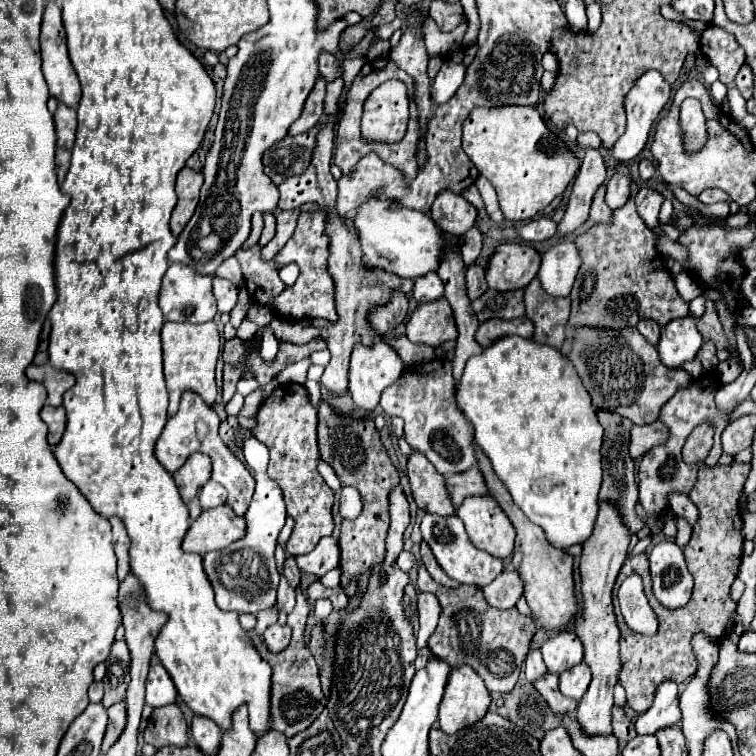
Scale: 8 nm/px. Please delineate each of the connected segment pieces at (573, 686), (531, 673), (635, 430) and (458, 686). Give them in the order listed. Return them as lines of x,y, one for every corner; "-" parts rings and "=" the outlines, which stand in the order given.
584,663
574,665
572,669
560,673
560,691
566,697
580,701
580,697
588,689
588,685
590,685
590,669
=
530,649
530,653
526,655
526,663
524,663
524,671
526,671
526,679
532,683
538,677
542,677
546,673
546,665
542,661
542,653
540,649
=
654,421
650,425
634,425
630,433
630,457
642,457
646,451
650,451
660,441
664,443
668,439
668,431
660,421
=
466,665
450,669
448,685
440,703
438,723
448,735
482,719
490,705
490,693
476,671

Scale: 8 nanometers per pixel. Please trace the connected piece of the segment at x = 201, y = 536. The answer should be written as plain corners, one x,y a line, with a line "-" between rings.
230,505
206,509
196,521
192,521
182,549
194,551
198,555
204,555
208,551
220,551
232,541
244,537
244,529
244,517
236,515

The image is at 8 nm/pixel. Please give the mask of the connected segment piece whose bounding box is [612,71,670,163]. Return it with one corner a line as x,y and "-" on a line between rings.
648,71
644,73
636,85
626,93
624,97
624,109
626,109
626,117
628,117
628,127
626,133
616,141
616,145
612,147
612,157
622,163
622,161
632,161
646,145
648,141
648,133
652,129
652,123
656,121
656,117
660,115
660,111
664,109
664,105
670,99
670,85
664,81
664,77
658,71

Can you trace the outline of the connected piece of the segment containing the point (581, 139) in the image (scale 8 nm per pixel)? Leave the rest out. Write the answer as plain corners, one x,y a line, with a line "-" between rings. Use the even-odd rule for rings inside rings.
594,132
581,133
577,137
577,142
584,150
592,148
599,149
601,146
601,140
598,135

